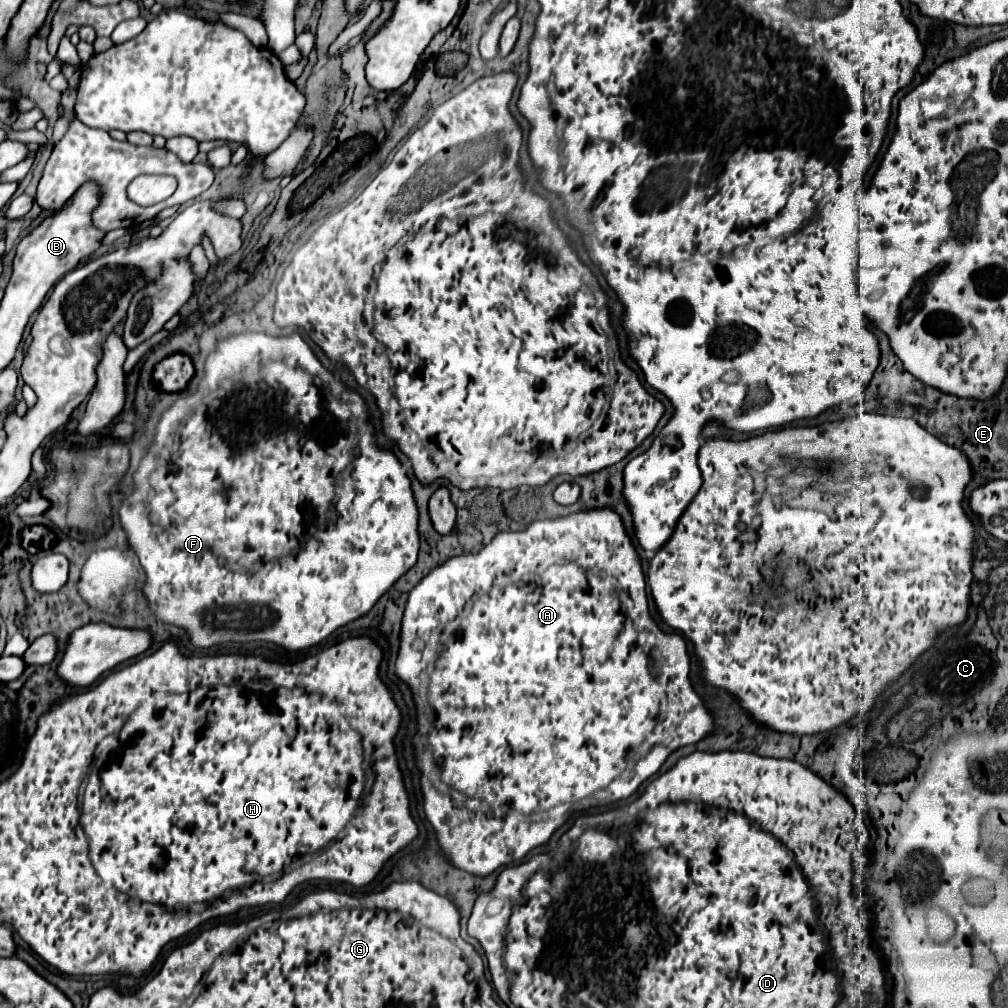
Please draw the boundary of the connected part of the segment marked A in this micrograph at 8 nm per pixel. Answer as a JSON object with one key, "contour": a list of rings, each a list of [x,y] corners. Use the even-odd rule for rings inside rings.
{"contour":[[[608,508],[580,512],[580,514],[572,514],[572,516],[556,518],[556,520],[538,520],[538,522],[530,524],[524,532],[500,532],[492,540],[492,544],[484,546],[478,554],[456,556],[456,558],[446,560],[444,566],[434,568],[410,592],[408,602],[406,602],[404,620],[402,620],[402,642],[400,642],[396,672],[415,695],[416,685],[421,684],[420,676],[422,676],[422,670],[430,664],[428,658],[436,658],[434,660],[434,672],[430,676],[428,702],[438,712],[438,726],[428,736],[428,746],[434,750],[434,760],[438,762],[438,766],[442,770],[444,782],[450,788],[454,788],[454,790],[458,790],[464,796],[474,800],[474,802],[462,802],[462,800],[456,798],[456,792],[450,792],[450,794],[438,794],[440,798],[436,802],[430,802],[430,810],[434,810],[434,812],[428,812],[428,816],[436,816],[436,818],[428,818],[428,820],[434,826],[434,830],[438,834],[438,842],[440,842],[440,846],[442,846],[442,850],[448,856],[452,866],[462,868],[462,870],[466,870],[470,874],[486,876],[486,874],[492,874],[496,868],[500,868],[504,864],[510,864],[514,860],[522,860],[530,852],[530,848],[548,842],[552,832],[566,822],[570,812],[582,808],[582,802],[586,802],[584,800],[586,796],[594,794],[596,790],[610,790],[610,794],[602,794],[600,792],[594,798],[598,802],[600,800],[608,802],[612,798],[614,800],[628,798],[630,794],[634,794],[638,790],[638,786],[646,778],[656,774],[656,770],[662,766],[662,762],[668,758],[668,754],[672,750],[676,750],[678,746],[694,744],[694,742],[702,740],[706,734],[712,732],[712,728],[714,728],[712,716],[704,708],[700,696],[694,692],[694,688],[690,684],[690,678],[688,678],[688,672],[690,672],[690,664],[688,662],[690,660],[688,660],[684,638],[680,634],[662,634],[662,638],[656,640],[656,656],[652,652],[646,652],[646,648],[640,646],[640,636],[636,632],[636,626],[634,626],[634,622],[630,620],[630,616],[626,612],[630,606],[648,606],[646,590],[644,590],[644,574],[642,574],[642,566],[640,566],[638,554],[636,554],[628,534],[624,532],[620,516],[616,512],[612,512],[612,510],[608,510]],[[478,590],[486,590],[486,596],[482,596],[474,604],[474,608],[472,608],[472,612],[468,616],[468,622],[466,622],[466,630],[464,630],[466,634],[462,634],[462,638],[458,642],[448,642],[442,648],[442,632],[444,632],[444,628],[466,608],[466,604],[470,602],[470,598]],[[630,760],[632,760],[632,776],[628,776],[628,768],[626,768]],[[488,796],[496,798],[496,800],[492,800],[492,802],[496,802],[494,804],[498,808],[496,812],[490,812],[488,806],[482,804],[484,798],[488,798]]]}

